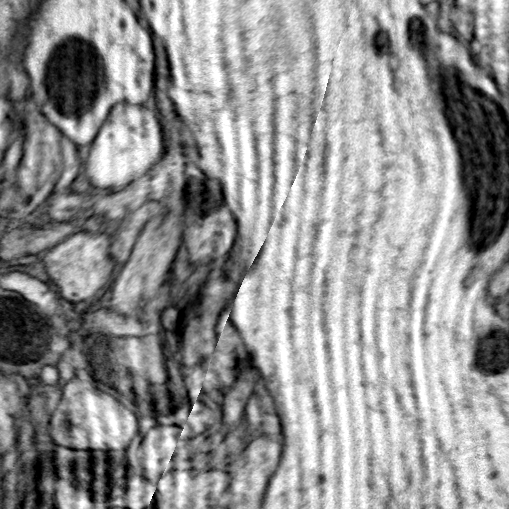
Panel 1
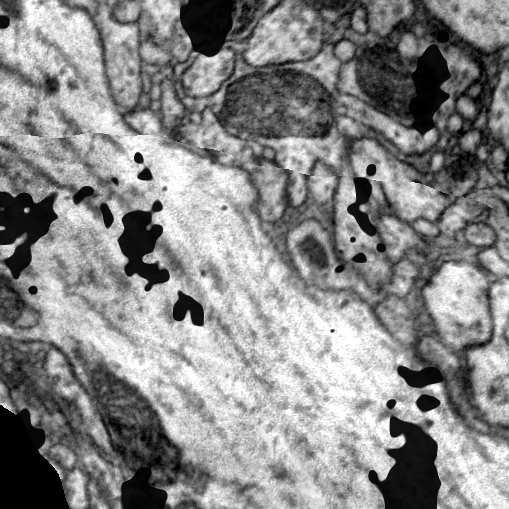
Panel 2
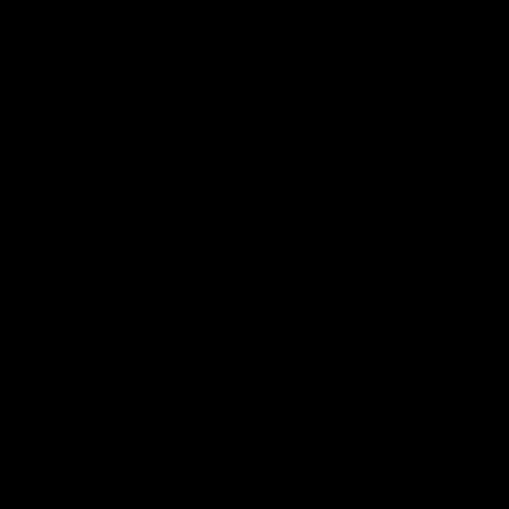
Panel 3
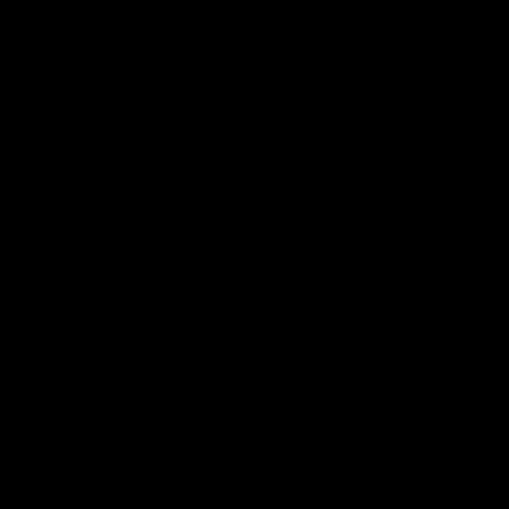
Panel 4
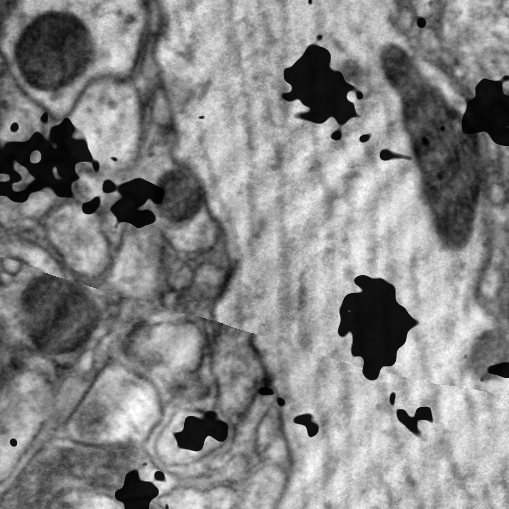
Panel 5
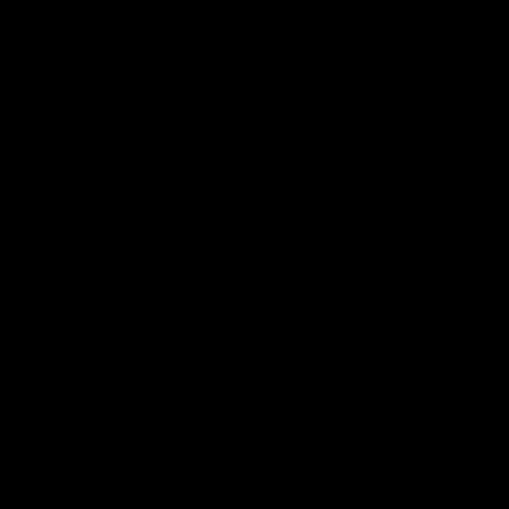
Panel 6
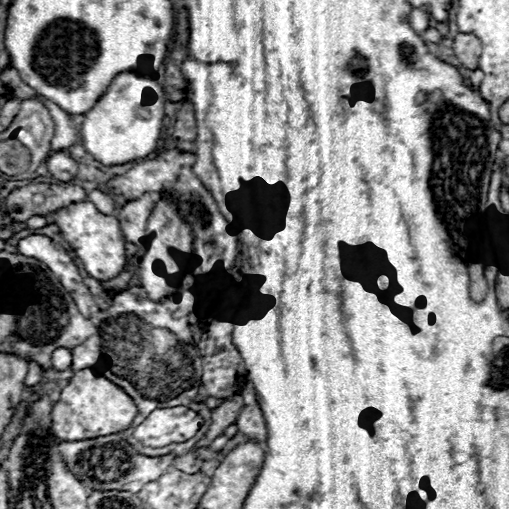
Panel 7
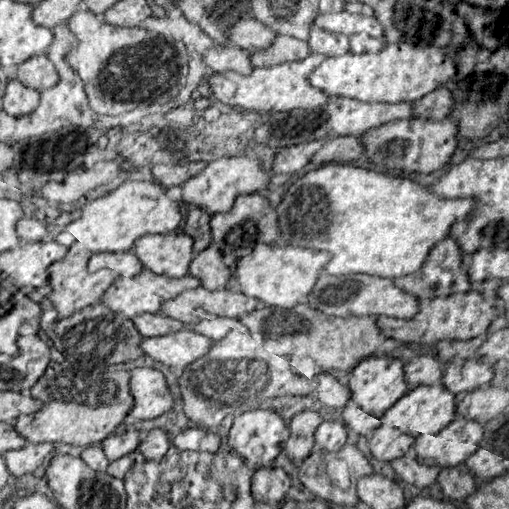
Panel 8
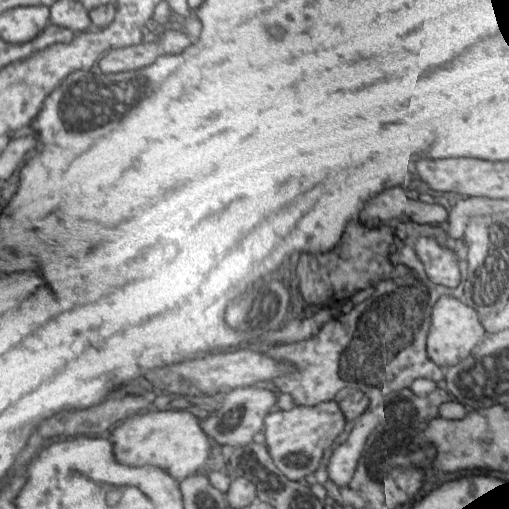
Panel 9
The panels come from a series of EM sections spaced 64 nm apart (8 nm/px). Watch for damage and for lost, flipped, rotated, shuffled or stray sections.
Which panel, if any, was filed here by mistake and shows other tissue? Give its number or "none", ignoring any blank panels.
8

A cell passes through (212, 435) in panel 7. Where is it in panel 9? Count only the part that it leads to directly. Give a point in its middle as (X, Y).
(417, 210)

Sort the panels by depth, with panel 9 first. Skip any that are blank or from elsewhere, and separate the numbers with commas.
9, 2, 7, 1, 5

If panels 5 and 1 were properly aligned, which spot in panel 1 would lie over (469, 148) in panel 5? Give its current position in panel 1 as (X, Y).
(505, 132)

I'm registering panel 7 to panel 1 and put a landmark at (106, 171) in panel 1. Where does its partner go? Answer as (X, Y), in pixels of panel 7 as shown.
(102, 149)

